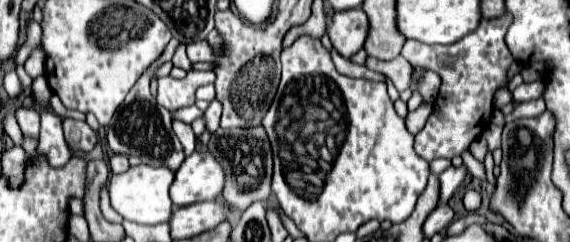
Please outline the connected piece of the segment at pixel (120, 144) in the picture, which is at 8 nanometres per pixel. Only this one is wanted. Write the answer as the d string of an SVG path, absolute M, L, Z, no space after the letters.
M173 38L165 46L161 58L137 80L137 84L131 88L131 92L127 94L127 98L123 100L123 104L119 106L119 110L115 112L115 116L111 118L111 122L107 126L107 142L109 142L109 148L113 152L125 154L125 156L137 156L137 158L141 158L143 164L149 164L149 166L167 166L173 172L181 166L181 162L185 160L185 154L183 154L183 148L179 144L179 138L175 138L175 132L171 128L173 116L171 116L169 110L165 110L163 106L159 106L155 102L155 98L149 92L149 80L151 80L153 72L163 62L167 62L167 60L173 58L173 52L175 52L175 48L179 44L181 42L177 42Z

